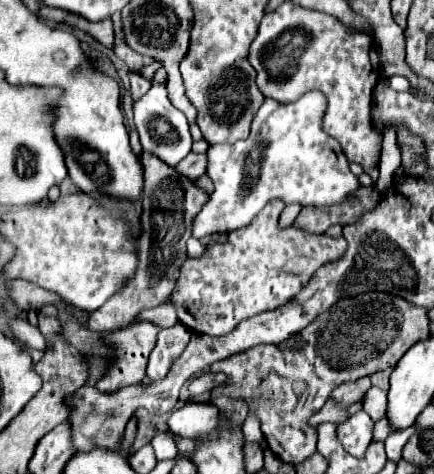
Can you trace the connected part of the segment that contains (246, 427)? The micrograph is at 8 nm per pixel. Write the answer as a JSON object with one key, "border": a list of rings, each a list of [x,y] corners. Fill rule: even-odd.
{"border":[[[247,415],[245,423],[243,423],[243,437],[247,437],[247,443],[257,443],[261,447],[261,451],[265,451],[265,443],[263,443],[263,433],[259,429],[259,421],[253,415]]]}

